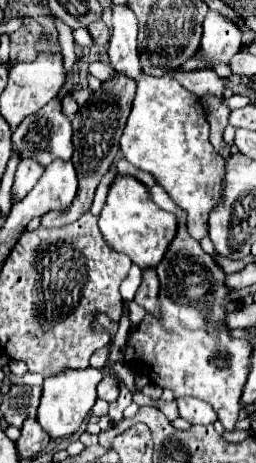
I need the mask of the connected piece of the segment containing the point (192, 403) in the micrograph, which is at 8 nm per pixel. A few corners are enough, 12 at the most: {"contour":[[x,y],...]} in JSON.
{"contour":[[178,398],[190,424],[214,424],[214,408],[196,398]]}

